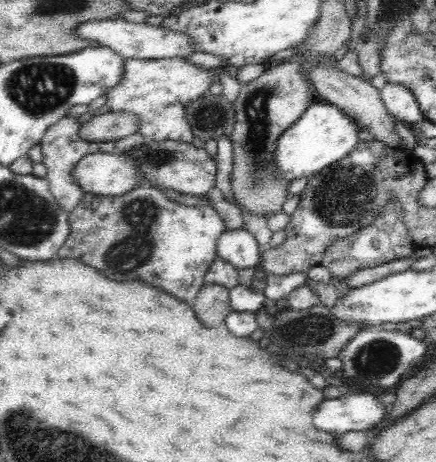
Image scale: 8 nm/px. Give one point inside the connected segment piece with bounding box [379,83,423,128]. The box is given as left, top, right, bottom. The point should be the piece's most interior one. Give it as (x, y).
(402, 106)

